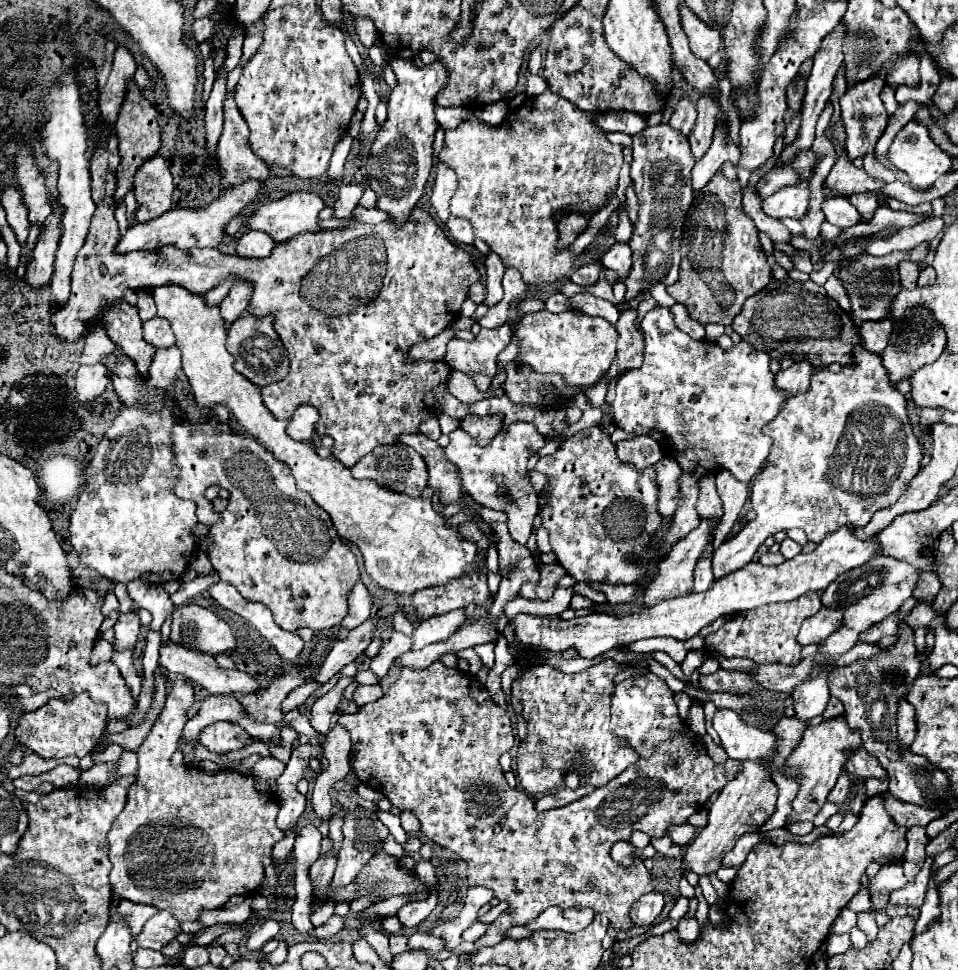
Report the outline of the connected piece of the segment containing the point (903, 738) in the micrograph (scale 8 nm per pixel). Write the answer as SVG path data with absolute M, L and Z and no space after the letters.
M900 698L898 712L896 712L896 726L898 726L898 738L900 746L908 748L914 742L916 736L916 720L914 720L914 708L904 698Z

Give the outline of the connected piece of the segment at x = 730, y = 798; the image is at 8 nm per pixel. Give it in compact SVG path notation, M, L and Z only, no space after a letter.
M748 760L742 762L740 774L736 774L736 778L728 782L728 786L724 786L718 800L710 806L708 826L702 828L700 834L686 846L682 858L684 868L696 872L698 876L716 872L722 864L724 854L734 848L736 840L746 832L756 832L772 816L778 788L776 784L770 784L770 780L772 778L768 770L764 770L760 762L748 762Z

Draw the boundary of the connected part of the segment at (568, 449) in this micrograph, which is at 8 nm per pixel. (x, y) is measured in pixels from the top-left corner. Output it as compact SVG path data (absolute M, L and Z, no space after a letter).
M588 428L570 440L564 440L556 454L538 460L536 470L544 472L550 482L548 504L542 508L542 526L550 534L550 546L558 562L578 582L606 582L606 584L632 584L640 578L648 578L640 554L650 544L652 536L662 524L662 516L656 512L656 470L636 470L630 464L622 464L616 456L616 446L610 436L600 428Z

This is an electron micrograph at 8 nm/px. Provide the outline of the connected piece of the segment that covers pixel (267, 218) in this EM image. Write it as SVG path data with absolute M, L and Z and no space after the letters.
M292 192L280 200L260 204L248 214L246 226L270 234L274 242L286 242L302 232L318 232L318 212L322 208L324 200L318 194Z

